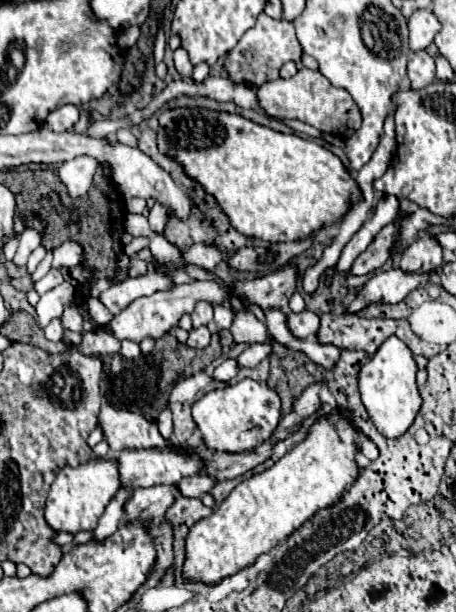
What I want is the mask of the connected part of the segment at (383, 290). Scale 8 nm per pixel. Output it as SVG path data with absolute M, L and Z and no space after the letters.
M400 268L380 272L368 284L362 286L362 290L354 296L352 304L348 306L348 312L354 314L372 302L396 304L404 300L408 292L426 284L428 280L430 280L430 274L406 274Z

